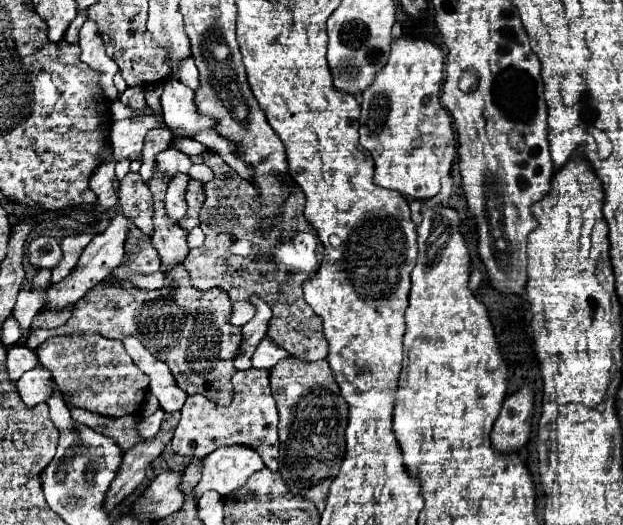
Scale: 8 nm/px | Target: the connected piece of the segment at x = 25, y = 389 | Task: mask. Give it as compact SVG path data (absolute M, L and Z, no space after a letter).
M36 367L30 369L22 375L22 379L18 381L18 393L22 397L22 401L32 409L38 403L46 403L48 395L52 395L52 373L44 367Z

